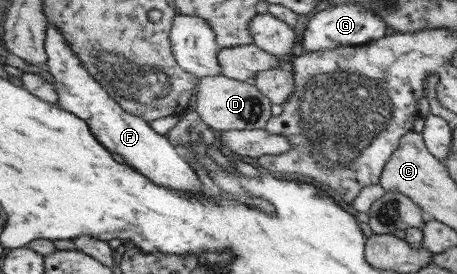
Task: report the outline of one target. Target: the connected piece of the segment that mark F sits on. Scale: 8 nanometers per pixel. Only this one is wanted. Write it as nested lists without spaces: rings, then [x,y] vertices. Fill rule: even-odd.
[[[50,25],[47,30],[46,52],[49,61],[46,69],[54,79],[54,86],[59,92],[60,107],[65,111],[71,111],[75,115],[84,119],[97,139],[103,143],[109,151],[118,156],[127,164],[131,164],[143,175],[147,175],[161,187],[171,188],[177,192],[193,194],[199,196],[203,191],[203,183],[195,169],[185,161],[180,148],[171,145],[165,134],[157,133],[149,121],[141,116],[133,115],[132,112],[125,111],[125,108],[113,99],[112,95],[96,80],[83,60],[73,52],[73,47],[65,39],[60,28]]]

